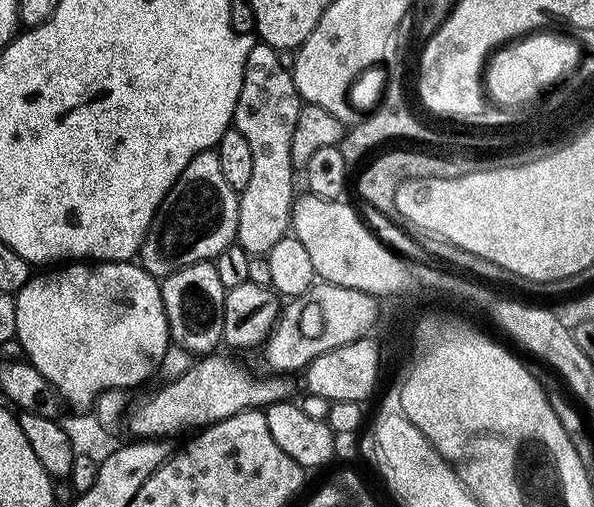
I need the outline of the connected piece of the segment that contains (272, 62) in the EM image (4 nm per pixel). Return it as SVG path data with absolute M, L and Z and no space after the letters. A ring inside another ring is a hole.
M253 42L244 66L242 89L238 93L235 130L240 130L242 138L248 142L248 151L252 154L252 172L248 175L248 184L239 192L240 208L236 237L239 246L249 256L267 256L271 247L289 234L292 218L292 134L298 121L302 98L296 90L298 84L292 78L291 70L282 60L281 52L265 43Z

